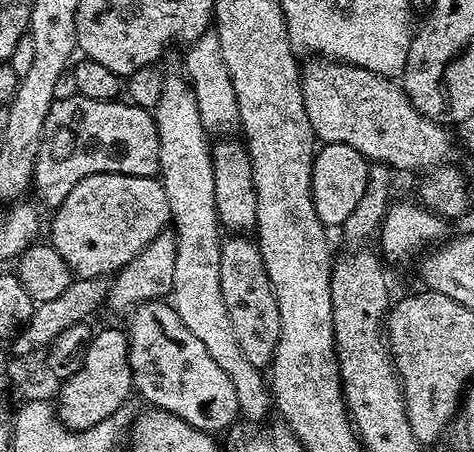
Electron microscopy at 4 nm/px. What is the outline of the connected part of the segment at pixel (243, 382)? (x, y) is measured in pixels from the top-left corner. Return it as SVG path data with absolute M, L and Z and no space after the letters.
M168 75L153 113L159 142L157 170L169 200L177 244L172 305L189 332L205 345L209 356L217 360L225 376L233 380L240 415L251 422L259 422L267 413L272 413L273 395L261 370L245 358L223 302L220 286L221 227L216 216L211 146L205 142L207 131L201 124L200 110L190 81L184 80L182 75Z

